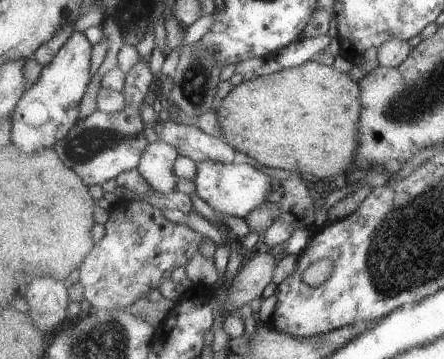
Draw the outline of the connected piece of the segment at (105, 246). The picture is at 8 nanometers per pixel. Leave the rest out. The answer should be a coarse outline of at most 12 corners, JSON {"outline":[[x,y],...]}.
{"outline":[[121,201],[82,264],[94,309],[129,308],[203,248],[147,201]]}

